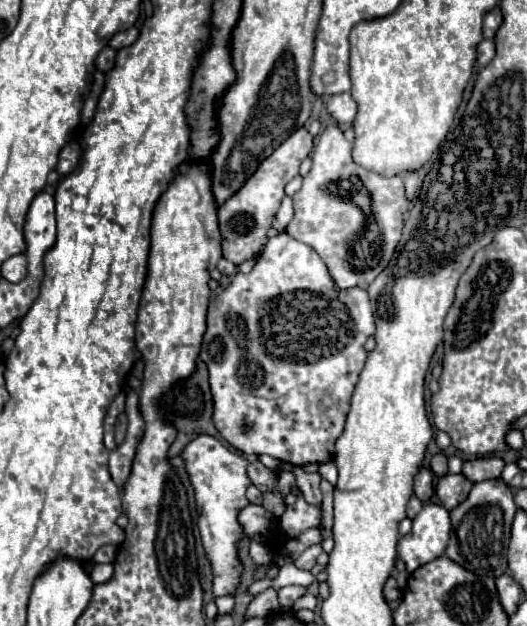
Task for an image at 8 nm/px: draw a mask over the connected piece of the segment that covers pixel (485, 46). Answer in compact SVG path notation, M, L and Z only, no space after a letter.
M482 40L476 48L476 70L484 68L496 54L496 48L494 48L494 42L492 40Z

